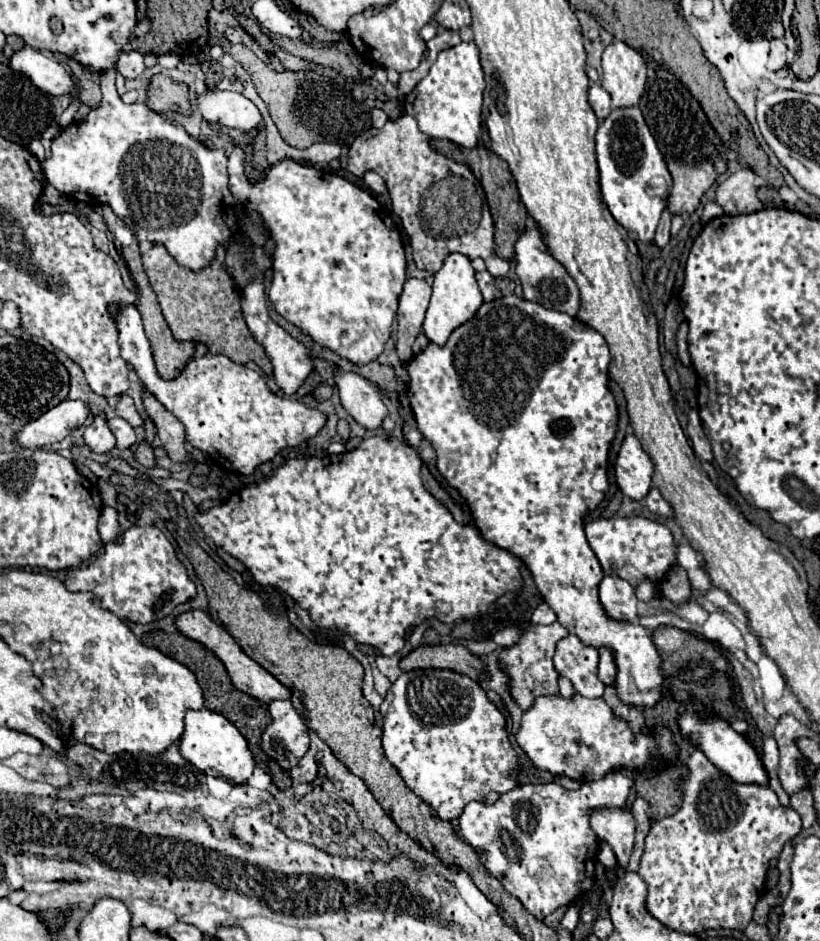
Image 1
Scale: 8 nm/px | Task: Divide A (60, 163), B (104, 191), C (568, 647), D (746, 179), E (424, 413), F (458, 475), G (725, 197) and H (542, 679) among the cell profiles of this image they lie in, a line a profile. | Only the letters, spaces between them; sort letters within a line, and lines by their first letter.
A B
C
D G
E F
H

